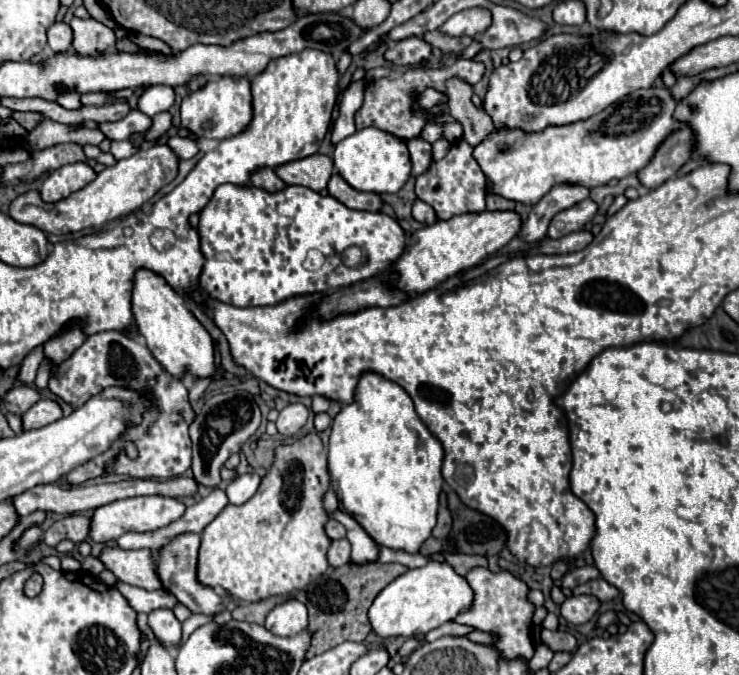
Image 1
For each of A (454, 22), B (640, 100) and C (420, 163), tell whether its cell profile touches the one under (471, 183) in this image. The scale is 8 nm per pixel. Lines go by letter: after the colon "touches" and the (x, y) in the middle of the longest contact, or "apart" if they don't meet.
A: apart
B: touches (480, 169)
C: touches (427, 171)

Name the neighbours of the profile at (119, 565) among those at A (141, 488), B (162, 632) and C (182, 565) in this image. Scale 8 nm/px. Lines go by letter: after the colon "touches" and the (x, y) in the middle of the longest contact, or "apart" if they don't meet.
A: apart
B: apart
C: touches (157, 571)

